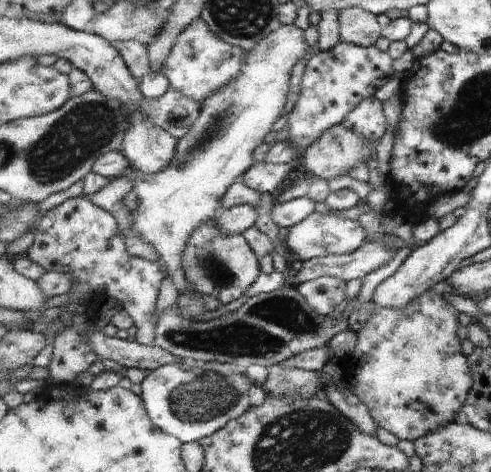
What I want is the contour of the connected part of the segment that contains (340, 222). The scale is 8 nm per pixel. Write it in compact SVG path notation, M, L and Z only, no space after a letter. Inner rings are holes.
M333 211L322 214L314 212L289 229L285 239L286 248L297 254L302 262L327 255L345 255L357 252L367 242L367 230L361 222L341 218Z

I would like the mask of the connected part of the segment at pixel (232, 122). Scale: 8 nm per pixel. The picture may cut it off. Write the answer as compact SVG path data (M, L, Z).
M281 25L279 30L271 32L253 50L247 51L249 56L245 58L239 77L225 88L213 92L207 100L200 103L197 122L187 136L178 139L176 156L165 170L159 170L155 174L144 173L135 168L128 171L135 176L134 191L139 198L139 208L133 214L135 232L141 234L141 238L161 254L161 258L168 267L168 276L171 276L179 292L193 294L184 272L187 242L201 226L205 226L205 222L211 222L217 218L218 212L222 209L221 202L224 201L225 194L256 163L253 160L255 148L263 143L263 138L271 132L273 124L279 120L285 106L288 105L293 68L297 66L297 62L309 56L307 52L310 47L305 43L304 31L295 25Z

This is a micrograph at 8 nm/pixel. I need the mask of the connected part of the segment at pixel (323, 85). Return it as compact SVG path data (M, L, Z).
M340 42L329 52L313 51L306 63L302 97L287 123L287 139L295 144L297 157L303 157L307 148L333 126L341 125L363 100L373 98L381 86L389 84L395 74L393 62L388 51L381 51L374 45L362 47Z

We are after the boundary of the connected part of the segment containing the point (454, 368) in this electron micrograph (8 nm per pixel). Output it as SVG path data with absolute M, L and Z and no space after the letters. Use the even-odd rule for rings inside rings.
M433 288L417 296L403 308L383 308L376 305L372 316L356 332L357 342L353 352L338 360L349 390L366 404L378 425L399 440L414 442L433 430L454 423L457 414L468 401L474 378L468 356L465 356L462 347L463 340L457 334L459 328L459 311Z

